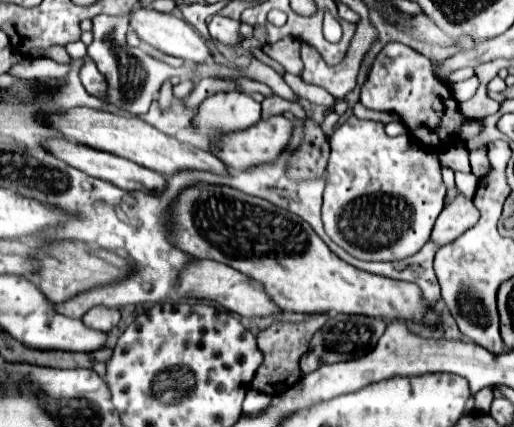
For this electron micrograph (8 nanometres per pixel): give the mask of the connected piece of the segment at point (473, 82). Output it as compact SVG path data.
M474 75L474 77L466 79L466 81L454 83L450 89L452 89L452 95L454 95L456 101L466 101L478 91L478 87L480 87L480 79Z

